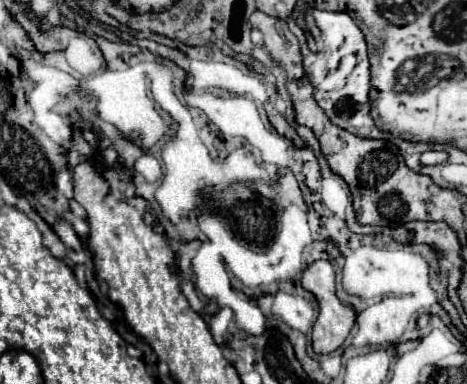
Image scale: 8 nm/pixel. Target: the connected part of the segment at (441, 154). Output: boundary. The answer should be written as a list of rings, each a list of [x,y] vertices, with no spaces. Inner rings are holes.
[[[429,150],[421,156],[421,164],[441,164],[447,160],[447,152],[445,150]]]

